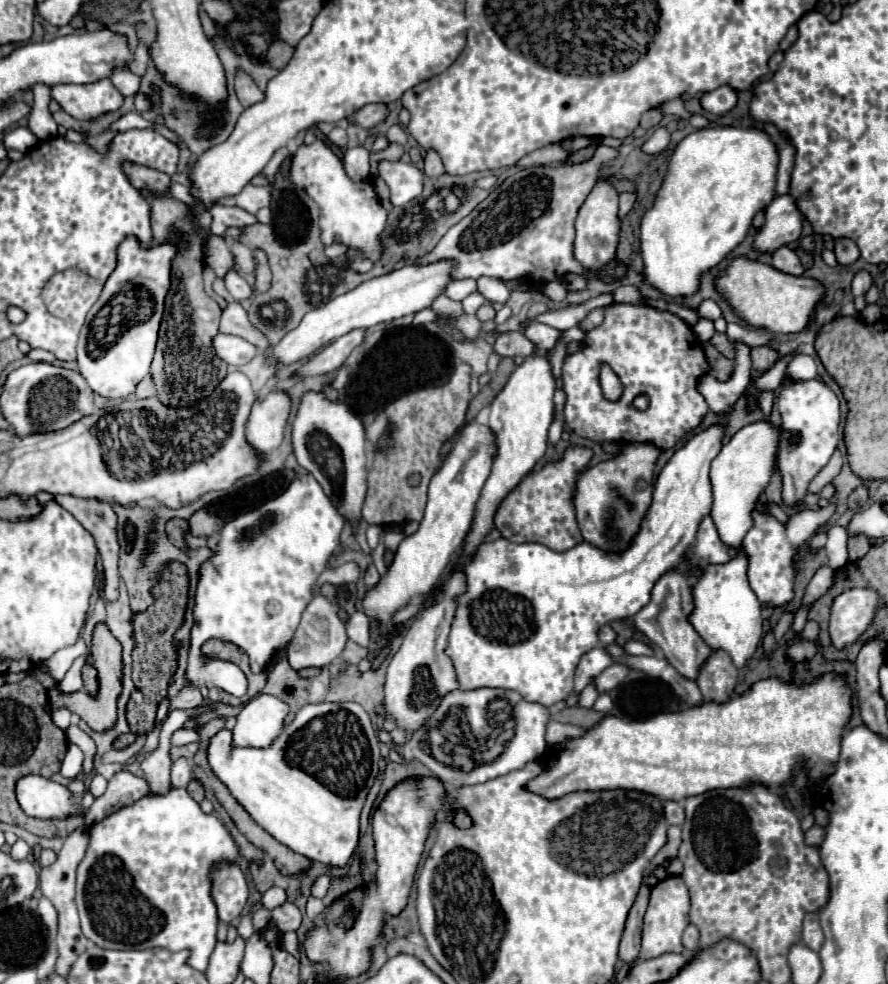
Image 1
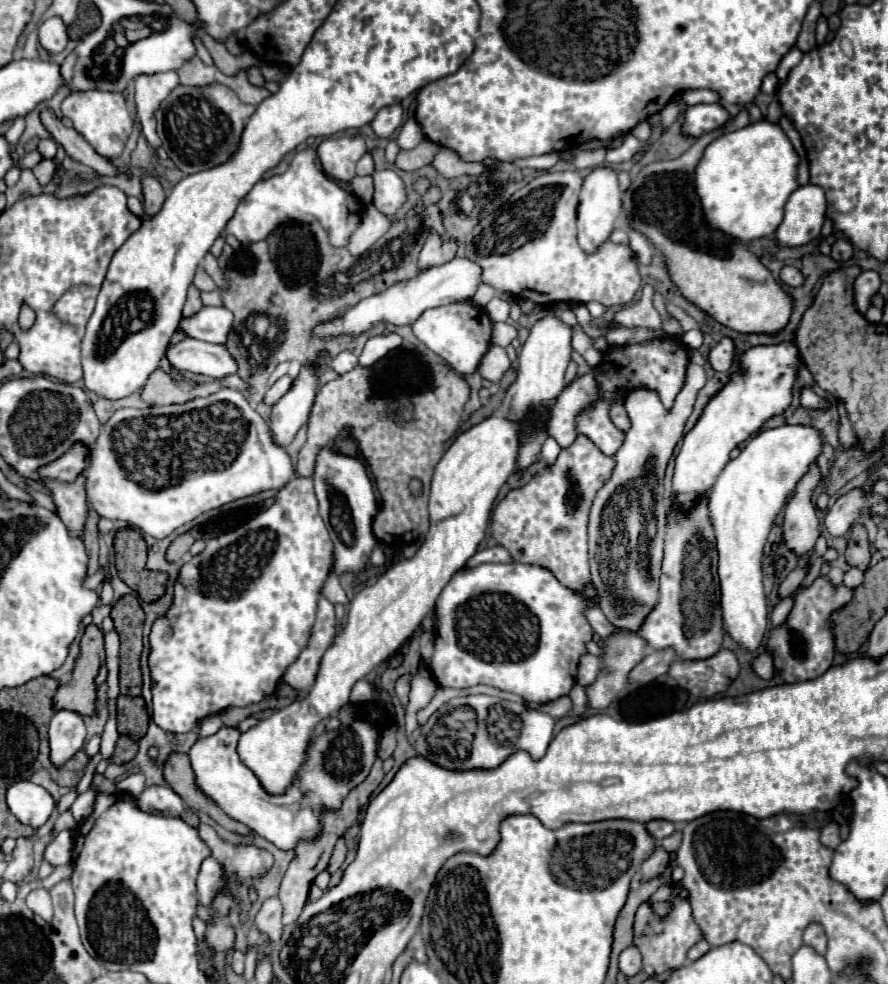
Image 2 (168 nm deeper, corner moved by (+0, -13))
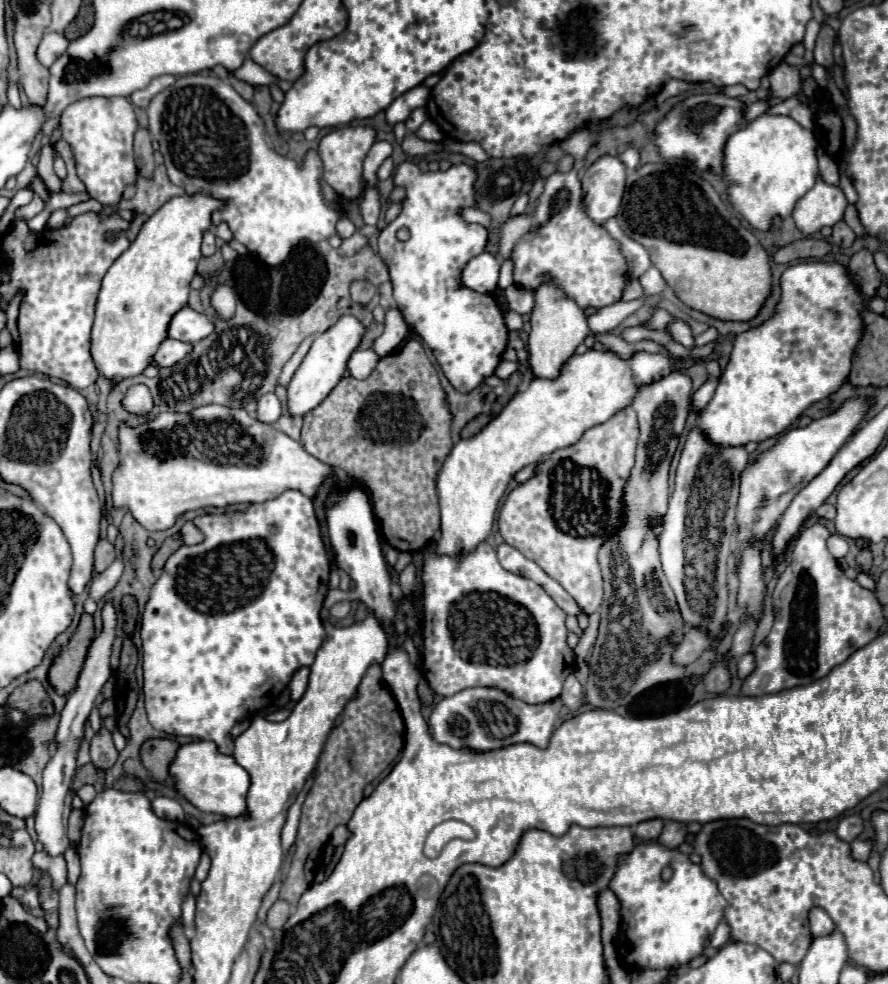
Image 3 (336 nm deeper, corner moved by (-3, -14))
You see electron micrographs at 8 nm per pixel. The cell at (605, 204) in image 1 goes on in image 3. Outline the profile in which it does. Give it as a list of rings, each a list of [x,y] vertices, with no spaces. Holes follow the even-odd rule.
[[[604,154],[584,174],[584,206],[596,224],[616,216],[626,186],[626,166],[620,158]]]

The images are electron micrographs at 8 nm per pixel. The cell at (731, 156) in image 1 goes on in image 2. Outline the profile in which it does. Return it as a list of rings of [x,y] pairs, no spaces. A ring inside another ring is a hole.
[[[765,119],[751,123],[739,131],[725,133],[713,139],[705,147],[703,157],[695,167],[695,187],[701,199],[705,223],[717,231],[725,231],[725,235],[729,235],[731,239],[737,239],[737,243],[743,243],[743,245],[755,239],[773,235],[779,223],[783,221],[783,207],[789,195],[799,187],[797,185],[797,163],[799,163],[799,157],[791,141],[787,139],[785,131],[779,125],[773,125]]]

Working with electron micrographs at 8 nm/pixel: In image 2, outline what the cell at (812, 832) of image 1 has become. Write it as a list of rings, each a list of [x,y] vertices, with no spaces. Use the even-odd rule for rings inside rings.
[[[829,823],[827,827],[821,829],[821,843],[823,843],[825,847],[829,847],[829,849],[835,849],[835,847],[841,843],[837,823]]]

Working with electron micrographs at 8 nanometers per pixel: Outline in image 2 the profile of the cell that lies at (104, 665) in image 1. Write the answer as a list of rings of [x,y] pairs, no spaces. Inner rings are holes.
[[[89,625],[81,639],[81,655],[73,669],[71,687],[59,687],[53,697],[53,709],[77,711],[79,715],[97,715],[97,685],[95,677],[105,665],[105,647],[103,631],[95,625]]]

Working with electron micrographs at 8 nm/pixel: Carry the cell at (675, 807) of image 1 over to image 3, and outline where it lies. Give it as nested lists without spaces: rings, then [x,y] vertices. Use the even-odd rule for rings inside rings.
[[[654,818],[654,820],[646,820],[646,822],[640,822],[634,826],[634,834],[640,838],[640,840],[656,840],[660,836],[664,828],[664,820],[660,818]]]

